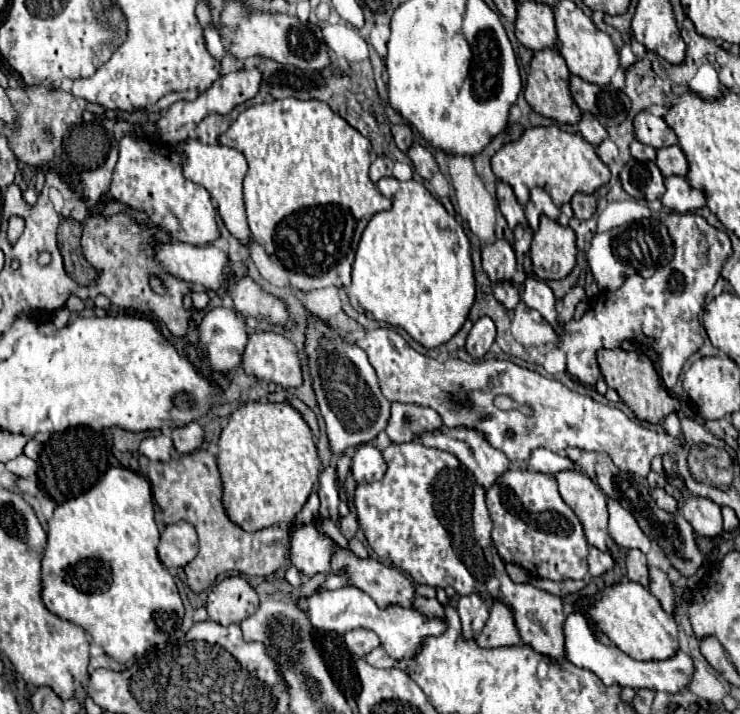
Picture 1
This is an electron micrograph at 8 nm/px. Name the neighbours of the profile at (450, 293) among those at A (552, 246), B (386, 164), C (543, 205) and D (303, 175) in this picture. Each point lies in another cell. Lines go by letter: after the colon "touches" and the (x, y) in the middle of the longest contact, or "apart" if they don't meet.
A: apart
B: touches (382, 177)
C: apart
D: touches (364, 229)

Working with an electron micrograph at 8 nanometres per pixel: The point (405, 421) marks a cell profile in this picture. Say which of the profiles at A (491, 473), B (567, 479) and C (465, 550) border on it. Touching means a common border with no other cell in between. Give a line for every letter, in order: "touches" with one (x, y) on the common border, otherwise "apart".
A: touches (428, 432)
B: apart
C: touches (404, 442)

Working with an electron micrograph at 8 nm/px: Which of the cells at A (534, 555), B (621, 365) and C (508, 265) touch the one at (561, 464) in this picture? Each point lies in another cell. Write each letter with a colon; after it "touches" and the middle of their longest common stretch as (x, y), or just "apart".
A: touches (540, 472)
B: apart
C: apart

